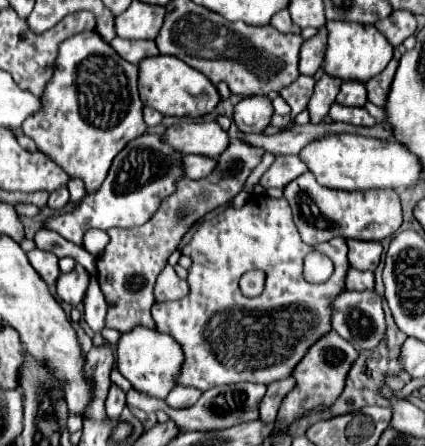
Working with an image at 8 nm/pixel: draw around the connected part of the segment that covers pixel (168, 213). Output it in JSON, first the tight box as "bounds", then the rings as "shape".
{"bounds":[97,139,265,333],"shape":[[[233,139],[233,143],[227,147],[227,153],[219,155],[215,173],[199,181],[193,179],[179,181],[179,189],[163,201],[155,217],[151,217],[147,225],[135,229],[107,231],[111,241],[105,247],[103,255],[97,257],[99,285],[105,295],[105,301],[111,305],[107,311],[107,327],[119,329],[123,333],[133,331],[135,327],[155,329],[155,321],[151,317],[151,307],[155,303],[153,285],[157,275],[167,265],[167,257],[177,249],[181,237],[187,233],[191,223],[199,221],[205,213],[225,205],[243,189],[251,171],[261,163],[263,153],[265,149],[261,147],[253,147],[243,139]]]}

